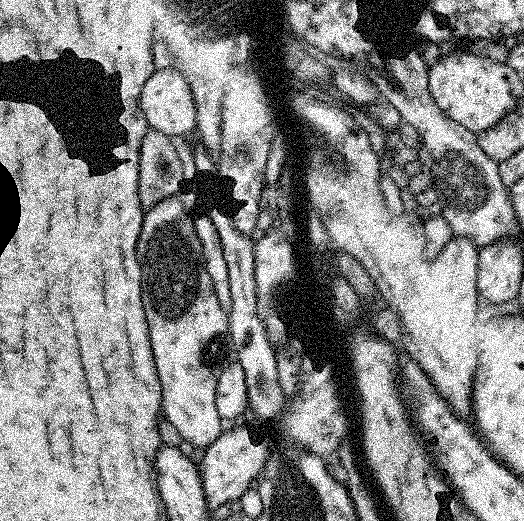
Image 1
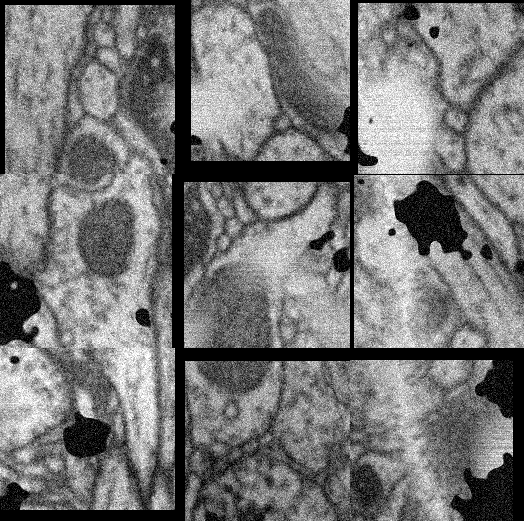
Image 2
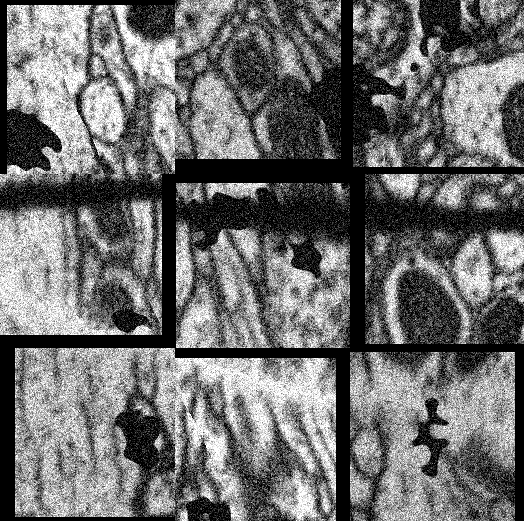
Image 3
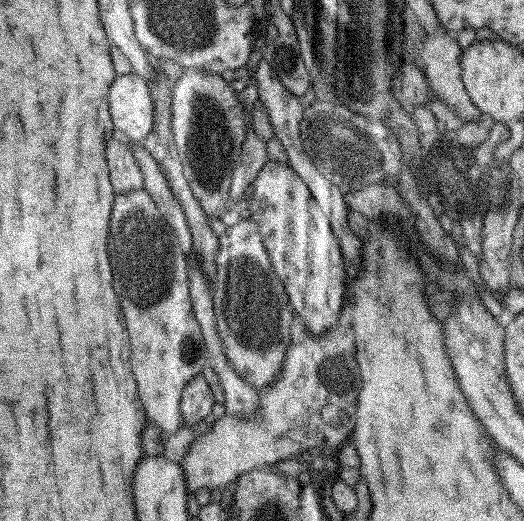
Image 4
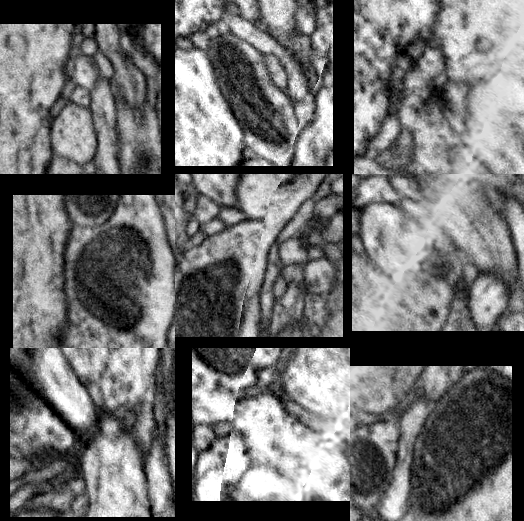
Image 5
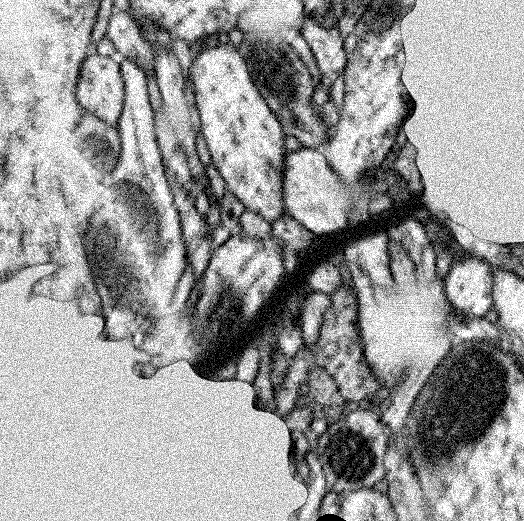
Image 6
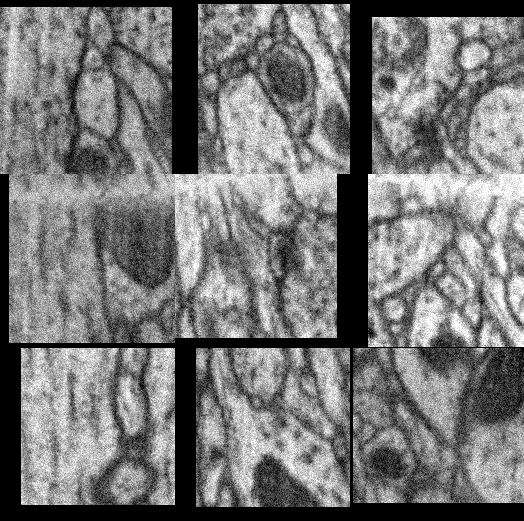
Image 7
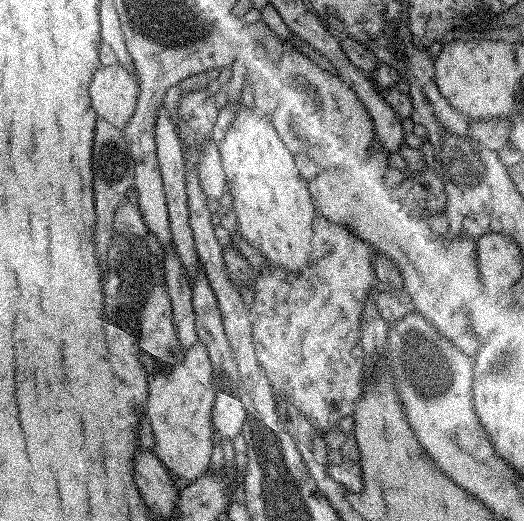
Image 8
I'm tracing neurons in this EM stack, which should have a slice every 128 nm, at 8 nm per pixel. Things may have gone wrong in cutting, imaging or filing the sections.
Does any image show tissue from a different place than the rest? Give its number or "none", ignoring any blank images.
none

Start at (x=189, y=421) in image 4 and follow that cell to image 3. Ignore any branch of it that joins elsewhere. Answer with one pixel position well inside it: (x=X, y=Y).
(x=199, y=335)

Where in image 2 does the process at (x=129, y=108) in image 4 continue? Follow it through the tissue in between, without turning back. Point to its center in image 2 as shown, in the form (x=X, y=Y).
(x=99, y=90)

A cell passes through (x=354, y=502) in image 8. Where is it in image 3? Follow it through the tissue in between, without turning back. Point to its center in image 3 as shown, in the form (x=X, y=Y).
(x=367, y=449)

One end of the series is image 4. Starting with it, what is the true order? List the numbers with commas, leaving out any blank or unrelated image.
4, 1, 8, 3, 7, 6, 5, 2

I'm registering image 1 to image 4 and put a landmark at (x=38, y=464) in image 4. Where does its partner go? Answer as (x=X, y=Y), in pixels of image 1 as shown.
(x=67, y=464)

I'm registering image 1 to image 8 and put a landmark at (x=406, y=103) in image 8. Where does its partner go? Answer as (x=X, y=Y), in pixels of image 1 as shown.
(x=396, y=124)

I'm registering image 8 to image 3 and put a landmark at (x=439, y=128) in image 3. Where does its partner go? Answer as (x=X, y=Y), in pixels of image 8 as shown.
(x=432, y=104)

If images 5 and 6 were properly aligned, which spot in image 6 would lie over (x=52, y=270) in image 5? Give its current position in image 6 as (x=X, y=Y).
(x=68, y=248)

